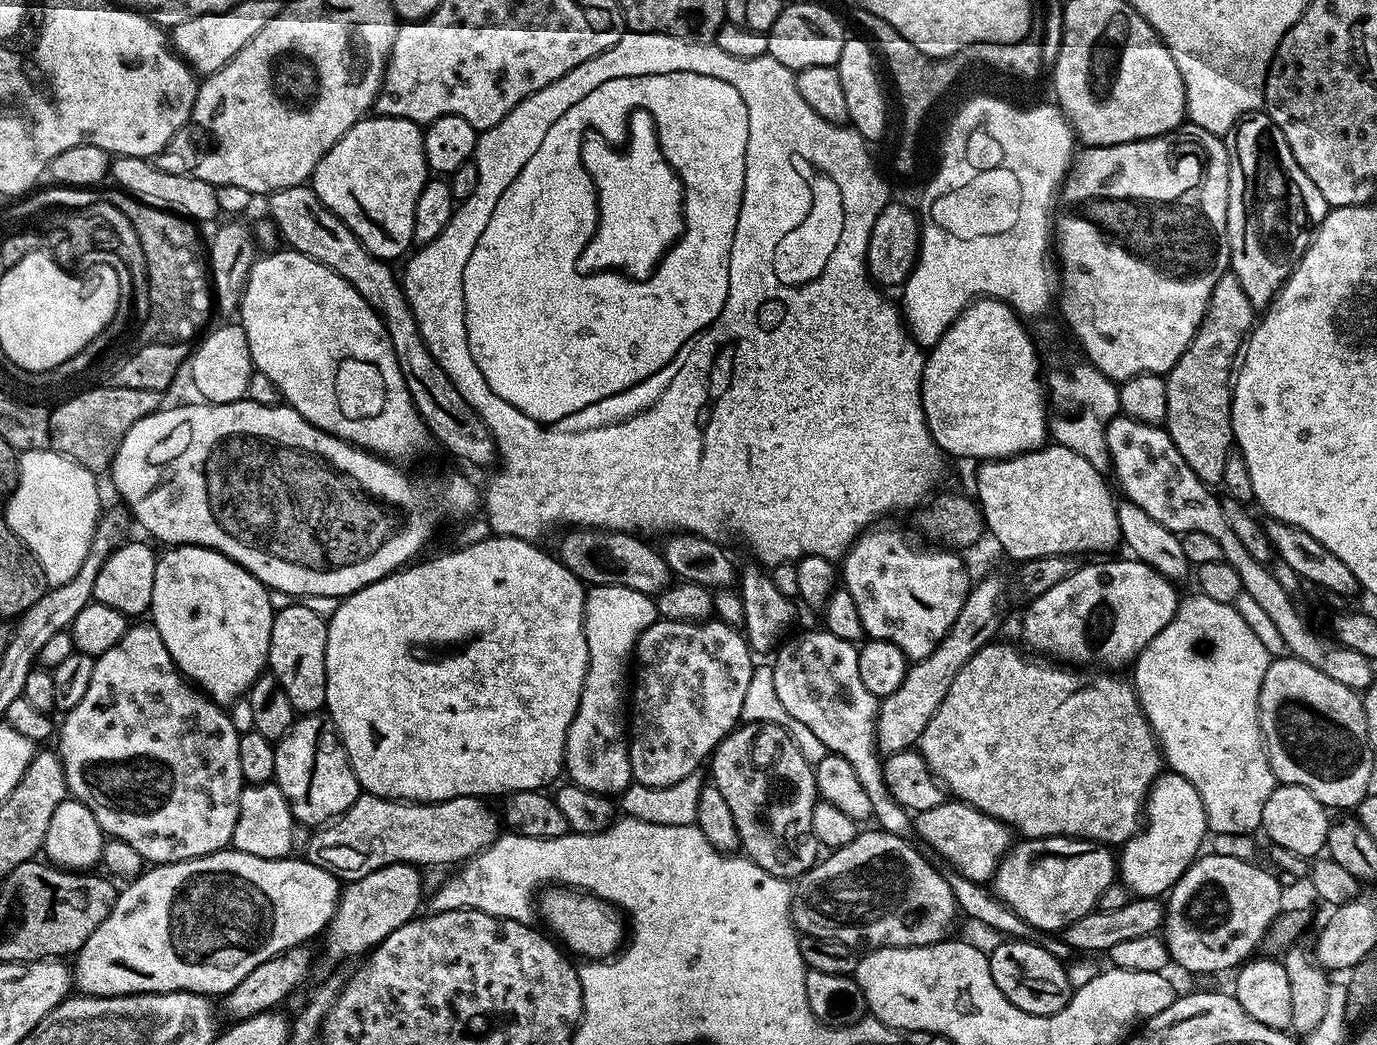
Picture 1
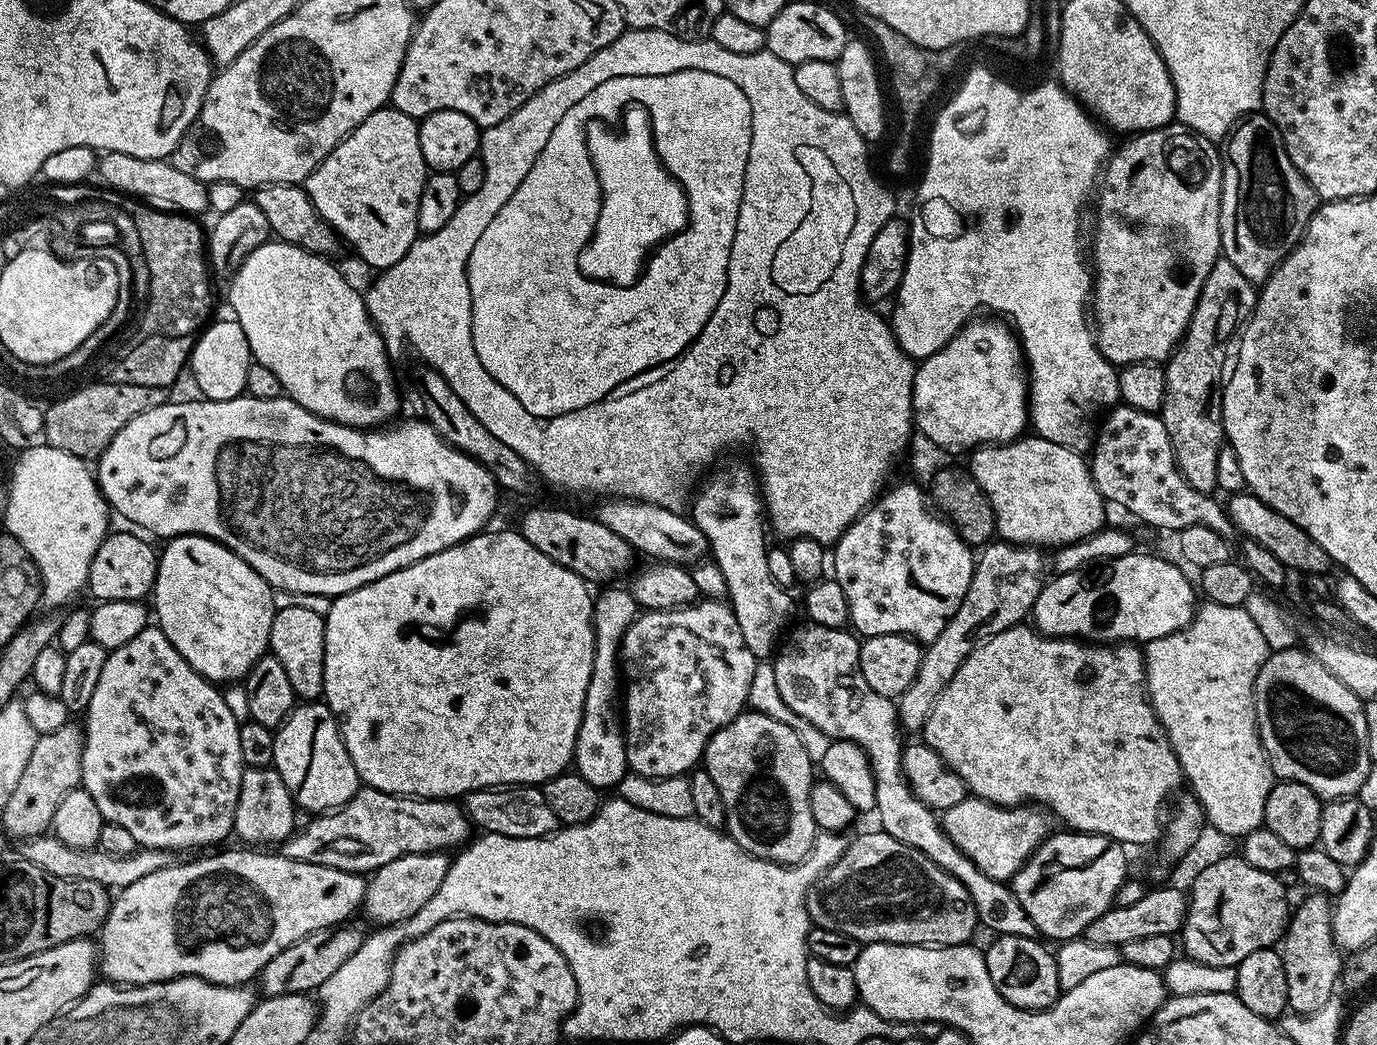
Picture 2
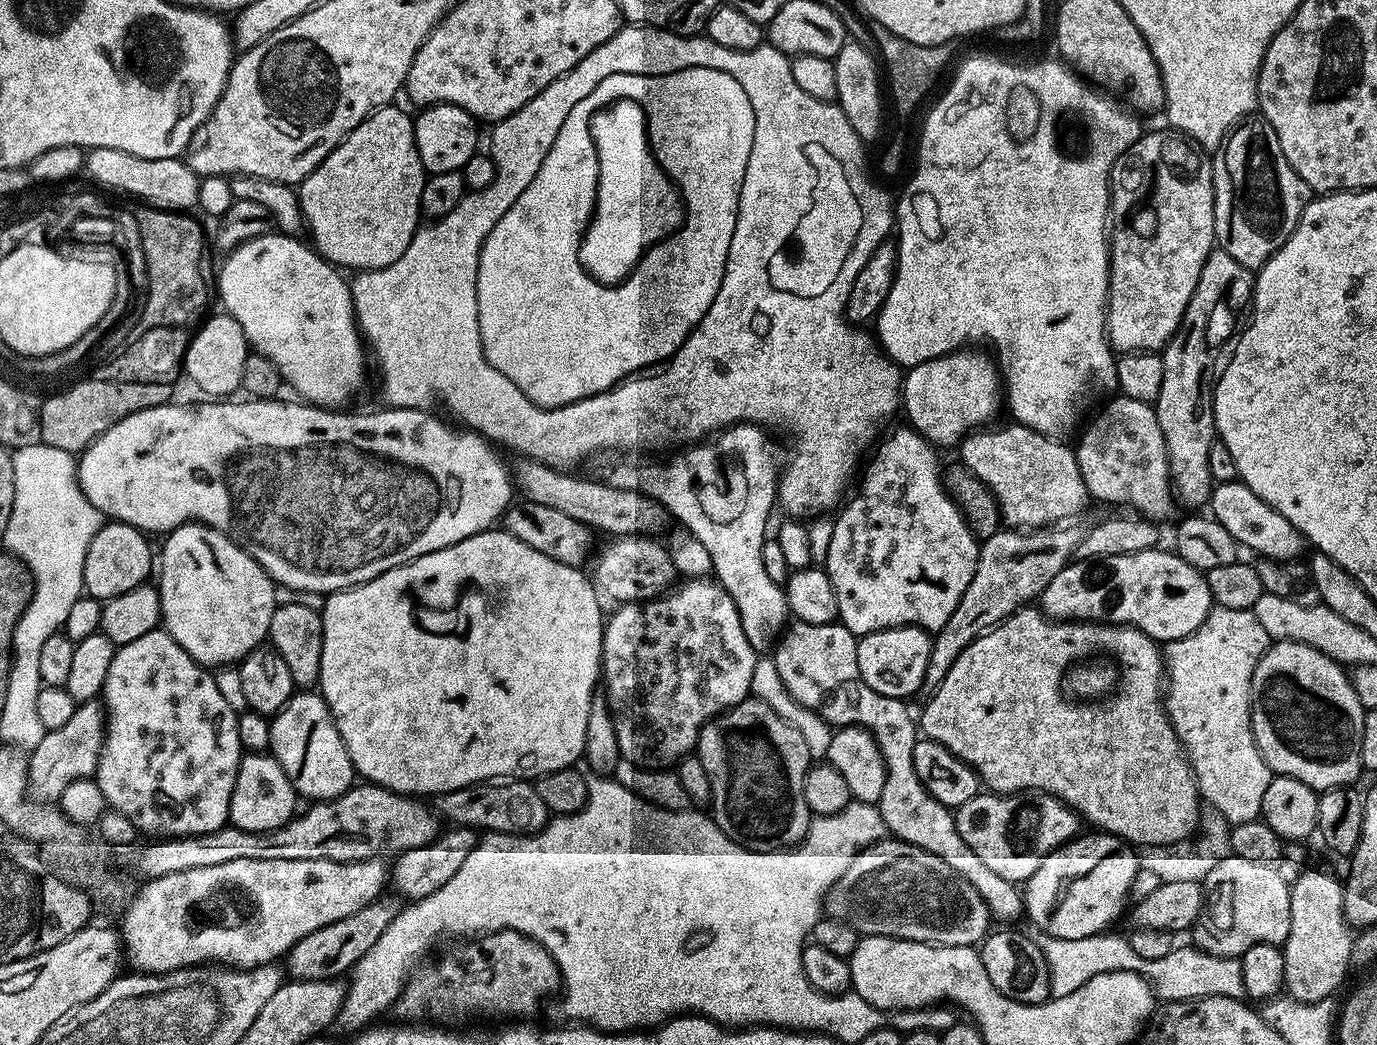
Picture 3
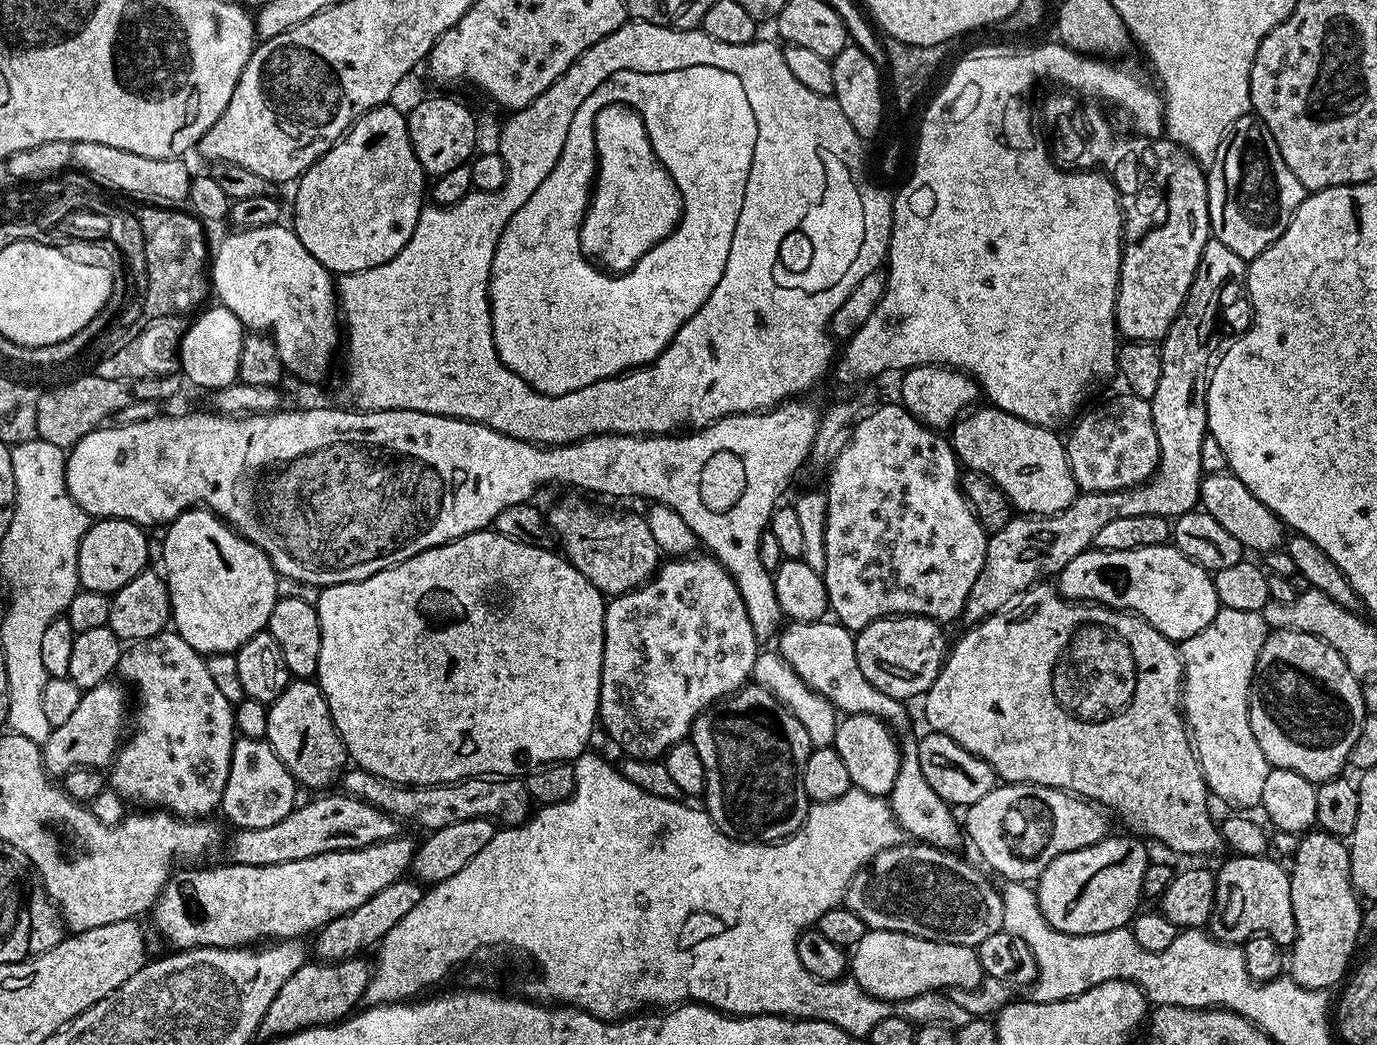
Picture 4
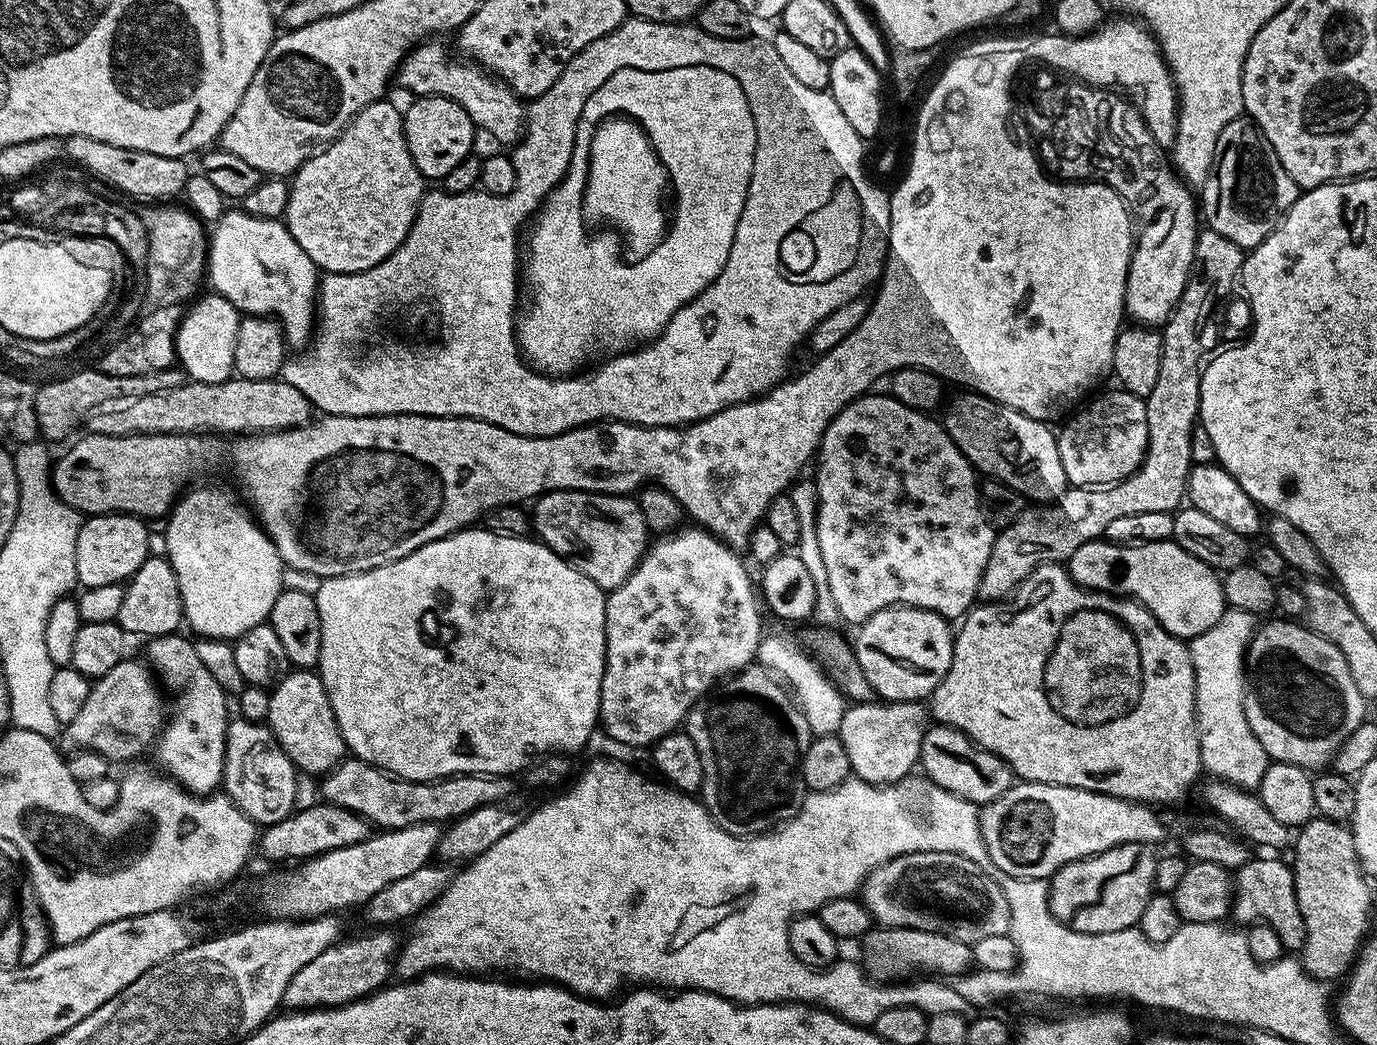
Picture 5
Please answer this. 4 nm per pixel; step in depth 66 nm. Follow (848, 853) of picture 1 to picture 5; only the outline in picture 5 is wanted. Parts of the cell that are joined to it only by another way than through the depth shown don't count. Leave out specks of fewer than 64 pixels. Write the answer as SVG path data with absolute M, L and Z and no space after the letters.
M915 852L902 854L893 860L879 864L864 880L858 892L864 909L872 915L877 925L885 928L913 928L937 932L954 938L963 944L977 944L982 938L994 938L998 934L1008 935L1010 906L1006 906L1006 894L970 858L956 852Z

